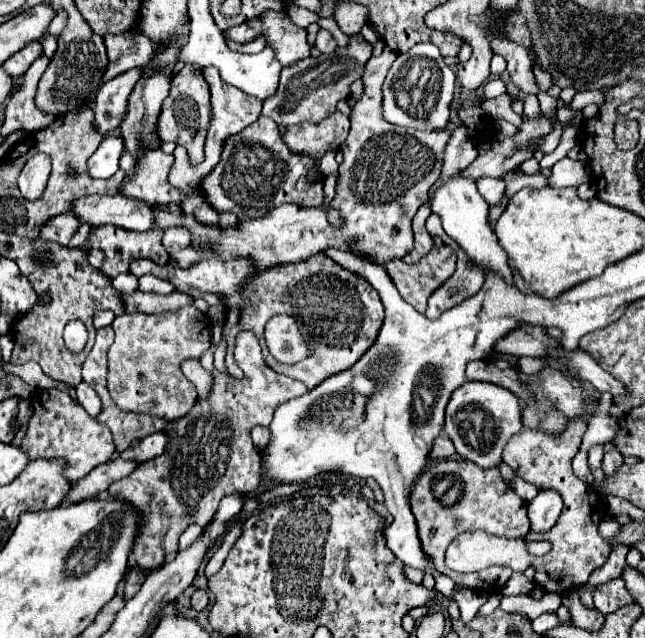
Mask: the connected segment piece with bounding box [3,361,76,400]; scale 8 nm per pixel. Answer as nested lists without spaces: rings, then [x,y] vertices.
[[[28,361],[23,365],[14,365],[12,363],[5,364],[3,370],[7,374],[14,374],[20,376],[24,382],[34,389],[48,389],[56,387],[60,390],[68,391],[72,400],[76,400],[76,390],[73,387],[68,387],[62,382],[54,381],[44,374],[39,364],[34,361]]]

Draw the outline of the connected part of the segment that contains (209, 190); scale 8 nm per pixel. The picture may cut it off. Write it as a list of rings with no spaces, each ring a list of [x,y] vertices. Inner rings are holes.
[[[260,116],[246,130],[230,136],[224,142],[222,158],[200,182],[200,194],[214,206],[218,212],[234,212],[240,222],[250,218],[262,218],[266,210],[292,202],[298,206],[320,206],[324,204],[322,178],[308,184],[310,178],[320,174],[318,160],[302,154],[294,154],[278,134],[278,126]]]

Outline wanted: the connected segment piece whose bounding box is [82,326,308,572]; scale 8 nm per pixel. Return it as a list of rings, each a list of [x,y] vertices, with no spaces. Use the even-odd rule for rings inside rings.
[[[112,326],[100,328],[96,334],[96,344],[82,366],[84,382],[96,390],[102,402],[102,412],[96,420],[112,430],[116,450],[120,453],[129,448],[130,442],[136,438],[146,438],[158,430],[168,430],[170,434],[162,456],[144,462],[138,470],[134,470],[134,474],[114,482],[108,488],[108,494],[118,494],[118,498],[126,498],[126,502],[132,502],[140,510],[140,536],[134,546],[134,556],[140,570],[152,572],[164,564],[168,552],[178,550],[178,538],[186,526],[200,524],[206,528],[210,524],[222,496],[250,494],[258,488],[258,452],[252,446],[250,428],[270,426],[274,408],[294,396],[302,396],[308,388],[294,378],[270,370],[262,358],[262,350],[242,350],[242,380],[234,380],[214,370],[214,388],[208,398],[198,400],[198,406],[194,406],[184,418],[166,422],[148,414],[124,412],[112,402],[106,388],[104,370],[112,342]]]

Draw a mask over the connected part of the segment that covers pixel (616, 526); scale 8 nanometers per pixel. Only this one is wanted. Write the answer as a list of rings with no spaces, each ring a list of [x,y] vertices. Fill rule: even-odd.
[[[613,518],[603,519],[599,523],[599,534],[606,540],[612,541],[618,534],[621,525]]]

